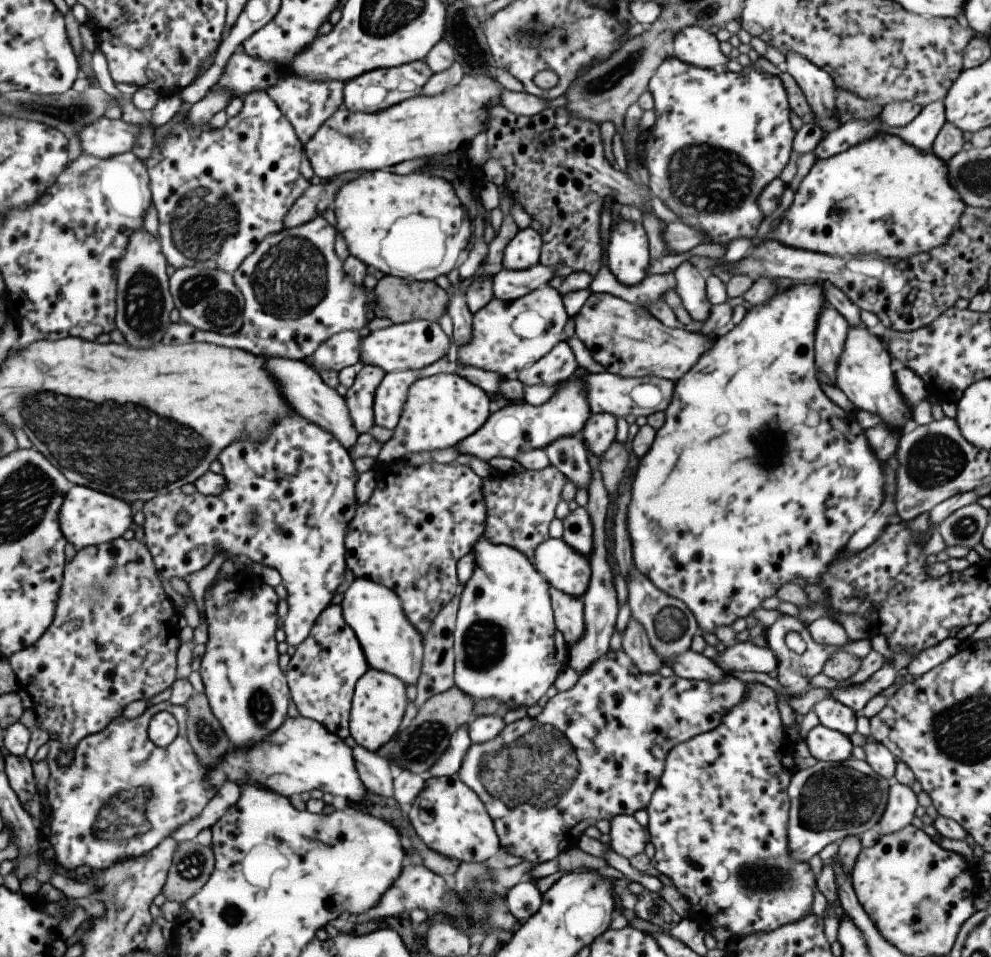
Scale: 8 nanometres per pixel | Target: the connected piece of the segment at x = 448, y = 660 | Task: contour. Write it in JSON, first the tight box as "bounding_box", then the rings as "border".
{"bounding_box":[414,595,460,709],"border":[[[454,595],[434,617],[429,631],[423,640],[423,665],[417,683],[417,699],[414,704],[418,709],[425,705],[425,702],[434,695],[440,694],[455,685],[455,654],[454,639],[457,627],[457,612],[459,611],[460,597]]]}

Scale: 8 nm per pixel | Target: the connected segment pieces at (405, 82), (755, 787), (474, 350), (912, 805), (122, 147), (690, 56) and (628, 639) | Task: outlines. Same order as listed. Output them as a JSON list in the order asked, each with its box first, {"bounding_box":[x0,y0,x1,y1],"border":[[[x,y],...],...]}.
[{"bounding_box":[343,58,433,113],"border":[[[425,58],[399,67],[381,68],[365,72],[352,80],[345,82],[343,88],[344,108],[350,112],[375,113],[386,110],[403,100],[423,94],[423,86],[430,80],[433,70]]]},{"bounding_box":[646,683,817,938],"border":[[[746,683],[749,686],[749,694],[743,701],[724,716],[721,723],[714,729],[677,744],[672,747],[665,758],[665,767],[658,788],[654,791],[647,810],[649,821],[646,829],[649,830],[652,844],[656,852],[651,859],[651,864],[675,886],[684,896],[694,911],[703,911],[709,920],[709,928],[703,928],[704,932],[712,933],[714,927],[728,928],[734,934],[734,938],[741,938],[755,932],[772,932],[782,925],[798,922],[812,913],[817,878],[810,865],[804,861],[791,859],[788,844],[788,819],[790,812],[790,797],[788,787],[794,772],[796,772],[794,755],[796,741],[790,738],[785,726],[780,719],[778,707],[776,707],[776,693],[763,683]]]},{"bounding_box":[456,284,570,378],"border":[[[547,284],[510,302],[494,297],[473,313],[471,341],[458,349],[456,363],[494,371],[506,378],[517,375],[564,340],[564,326],[570,316],[564,309],[562,298],[558,289]]]},{"bounding_box":[879,777,919,836],"border":[[[896,777],[889,778],[889,783],[891,787],[887,807],[879,820],[880,836],[902,830],[910,825],[915,816],[914,812],[919,806],[917,794],[912,787],[896,781]]]},{"bounding_box":[74,115,138,159],"border":[[[105,115],[85,126],[74,135],[80,139],[82,153],[107,159],[133,150],[138,127],[122,119],[108,119]]]},{"bounding_box":[674,25,729,71],"border":[[[694,25],[683,28],[674,38],[674,57],[686,64],[720,71],[729,61],[722,54],[715,34]]]},{"bounding_box":[622,616,664,673],"border":[[[632,616],[622,633],[622,648],[643,673],[658,673],[664,664],[650,644],[646,629]]]}]

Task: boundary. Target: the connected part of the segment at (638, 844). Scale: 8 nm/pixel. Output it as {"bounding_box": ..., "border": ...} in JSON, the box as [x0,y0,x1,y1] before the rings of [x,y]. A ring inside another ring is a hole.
{"bounding_box":[610,815,646,858],"border":[[[618,815],[611,820],[610,848],[612,853],[632,858],[644,851],[646,846],[645,828],[636,820],[634,815]]]}

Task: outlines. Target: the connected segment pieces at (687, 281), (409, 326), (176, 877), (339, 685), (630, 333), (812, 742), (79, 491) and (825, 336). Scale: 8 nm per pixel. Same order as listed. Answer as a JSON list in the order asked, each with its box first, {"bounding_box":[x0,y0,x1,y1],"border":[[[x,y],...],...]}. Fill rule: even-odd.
[{"bounding_box":[675,261,712,323],"border":[[[688,261],[682,263],[675,272],[677,287],[675,291],[684,303],[684,308],[695,323],[708,320],[712,304],[705,291],[706,273],[700,272]]]},{"bounding_box":[359,319,450,373],"border":[[[418,319],[372,331],[369,336],[363,337],[359,365],[378,365],[387,373],[418,370],[446,357],[448,348],[450,348],[450,339],[437,322]]]},{"bounding_box":[162,841,215,905],"border":[[[180,841],[171,859],[162,894],[182,905],[208,882],[215,869],[213,846]]]},{"bounding_box":[285,604,369,739],"border":[[[330,604],[316,619],[306,640],[296,647],[285,675],[299,714],[317,720],[331,733],[345,739],[351,735],[349,714],[355,684],[369,668],[356,633],[343,617],[342,607]]]},{"bounding_box":[574,293,716,382],"border":[[[594,293],[589,296],[574,317],[575,334],[590,351],[592,358],[602,364],[608,373],[623,377],[657,376],[672,382],[679,381],[714,345],[716,338],[698,333],[696,329],[668,328],[648,309],[612,296],[608,293]]]},{"bounding_box":[805,724,852,763],"border":[[[820,724],[805,737],[809,751],[817,761],[844,763],[852,759],[852,742],[849,736]]]},{"bounding_box":[59,485,133,551],"border":[[[73,485],[65,494],[59,510],[60,530],[67,542],[70,542],[77,551],[120,538],[132,523],[133,510],[130,504],[82,485]]]},{"bounding_box":[814,304,850,386],"border":[[[824,304],[817,326],[814,334],[815,365],[818,372],[822,371],[829,376],[830,385],[835,386],[837,362],[844,348],[850,324],[838,310]]]}]

